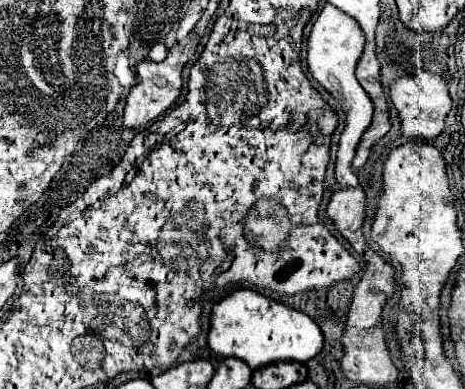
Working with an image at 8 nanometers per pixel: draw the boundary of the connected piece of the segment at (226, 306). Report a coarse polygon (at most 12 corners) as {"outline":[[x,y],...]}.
{"outline":[[256,291],[212,307],[208,345],[250,369],[308,363],[324,335]]}

